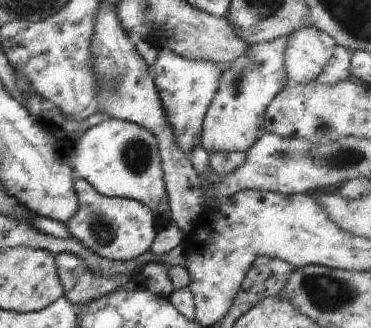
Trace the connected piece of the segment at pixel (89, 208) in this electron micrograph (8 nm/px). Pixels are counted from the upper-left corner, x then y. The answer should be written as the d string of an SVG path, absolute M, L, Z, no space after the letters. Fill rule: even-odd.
M72 171L72 177L80 207L76 215L68 223L64 223L70 235L94 253L116 262L137 259L151 249L157 232L149 207L136 199L102 195L79 177L76 171Z

